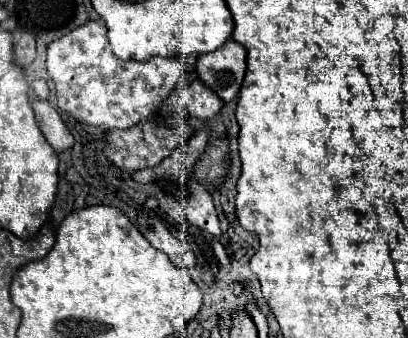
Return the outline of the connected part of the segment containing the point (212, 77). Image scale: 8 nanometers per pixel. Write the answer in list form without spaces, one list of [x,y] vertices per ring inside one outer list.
[[[227,40],[215,52],[199,56],[197,74],[223,102],[237,96],[245,76],[247,50],[235,40]]]

